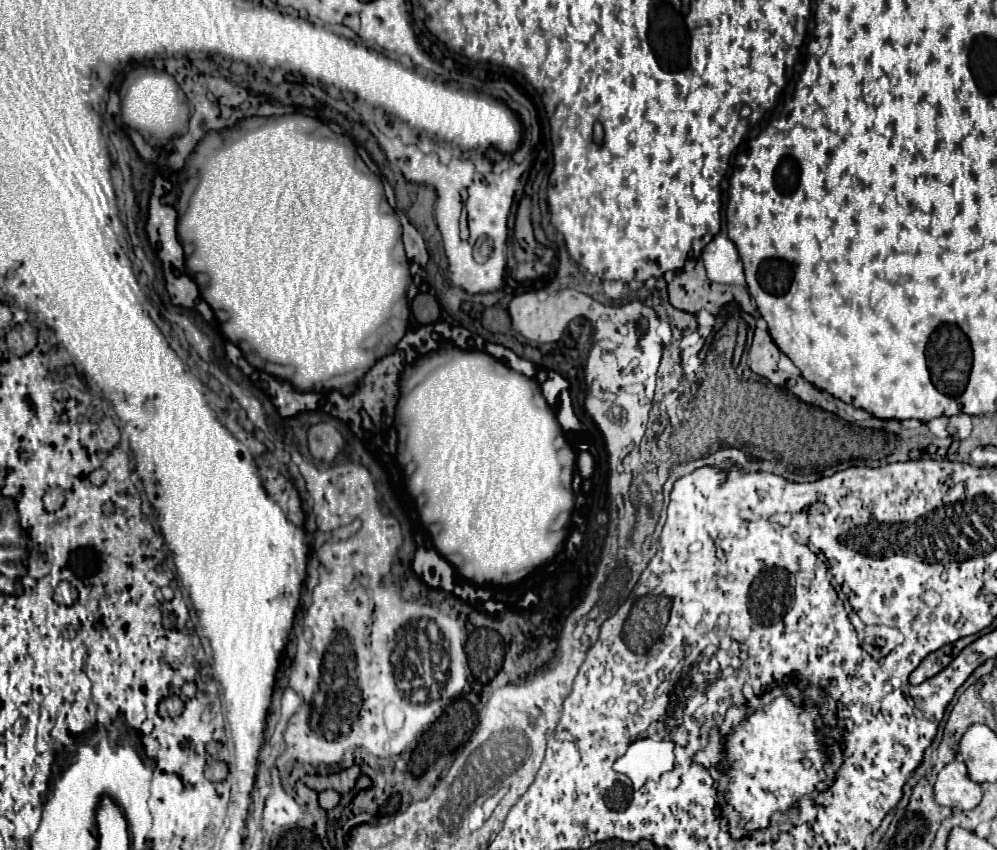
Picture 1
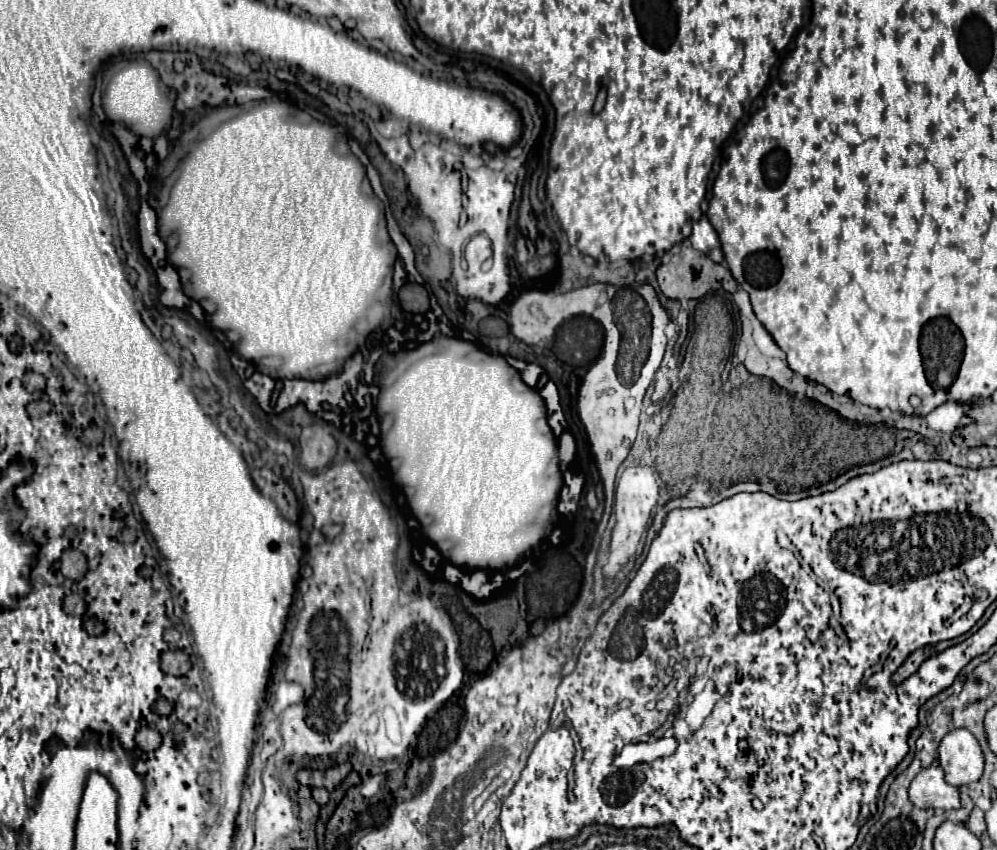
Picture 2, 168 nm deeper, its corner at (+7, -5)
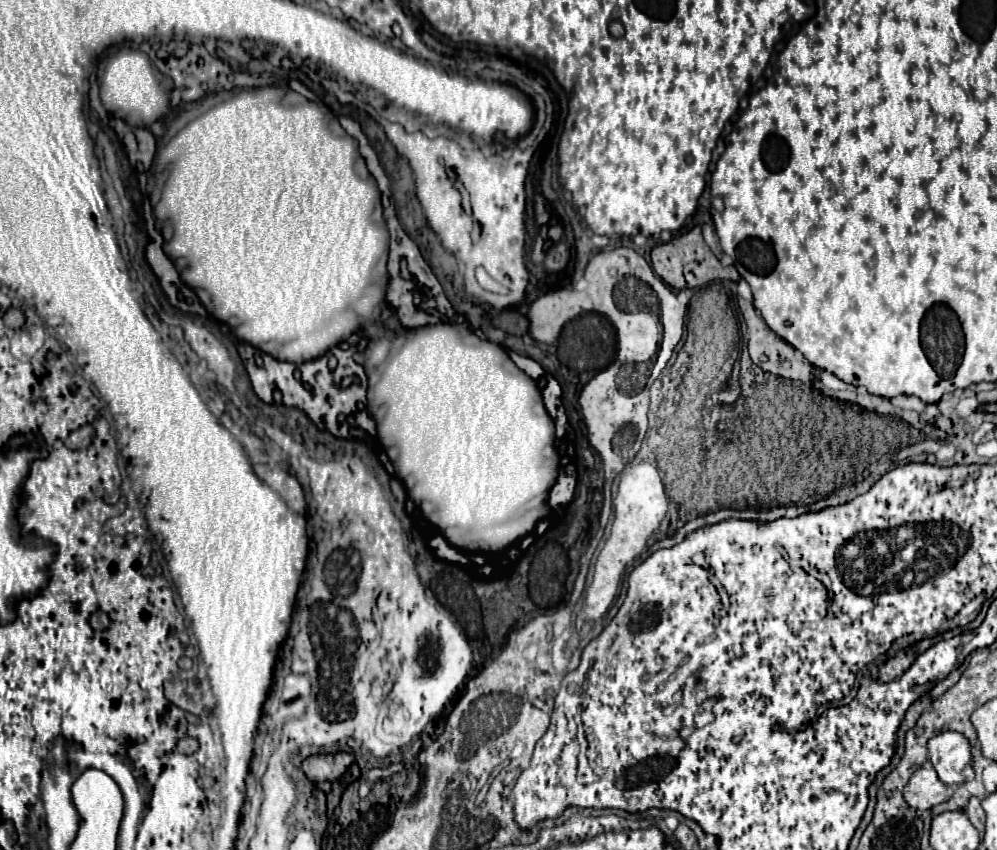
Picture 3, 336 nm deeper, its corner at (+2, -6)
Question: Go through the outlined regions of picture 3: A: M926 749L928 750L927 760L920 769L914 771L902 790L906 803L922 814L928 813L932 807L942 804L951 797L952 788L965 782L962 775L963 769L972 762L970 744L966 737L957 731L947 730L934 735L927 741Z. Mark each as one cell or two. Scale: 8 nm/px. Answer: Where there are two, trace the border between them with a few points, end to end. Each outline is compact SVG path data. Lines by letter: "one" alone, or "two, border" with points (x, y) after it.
A: two, border (927, 759), (937, 776), (952, 787)

